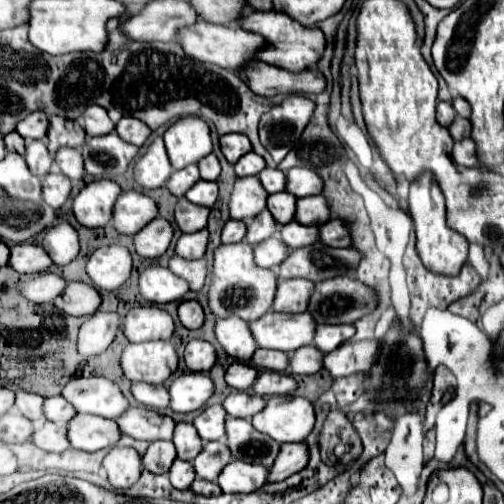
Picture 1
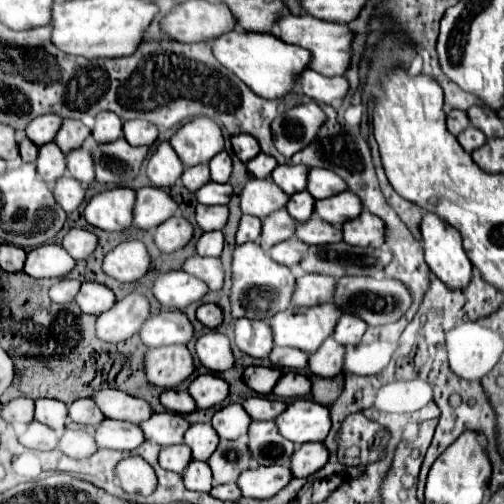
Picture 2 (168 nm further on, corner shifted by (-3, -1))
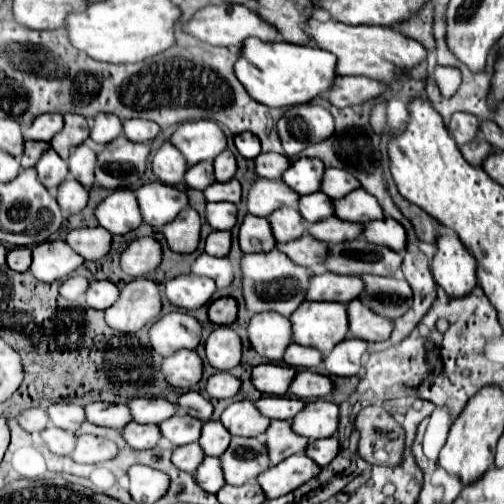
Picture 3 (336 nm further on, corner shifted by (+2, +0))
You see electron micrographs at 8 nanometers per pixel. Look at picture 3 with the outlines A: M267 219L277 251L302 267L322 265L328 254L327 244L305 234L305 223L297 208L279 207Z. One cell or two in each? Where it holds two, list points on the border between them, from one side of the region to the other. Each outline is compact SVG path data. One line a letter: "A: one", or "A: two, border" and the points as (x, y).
A: two, border (304, 234), (290, 240), (276, 242)

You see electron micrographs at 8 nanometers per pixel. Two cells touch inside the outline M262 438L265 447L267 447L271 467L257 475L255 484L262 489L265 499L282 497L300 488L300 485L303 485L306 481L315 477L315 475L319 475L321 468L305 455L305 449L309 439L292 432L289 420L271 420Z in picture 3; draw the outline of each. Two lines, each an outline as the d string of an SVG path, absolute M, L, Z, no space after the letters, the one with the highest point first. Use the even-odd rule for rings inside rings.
M273 419L262 436L271 466L287 457L305 452L308 438L292 432L289 420Z
M302 452L262 471L257 475L255 484L262 489L265 499L277 499L300 488L320 471L321 468Z

